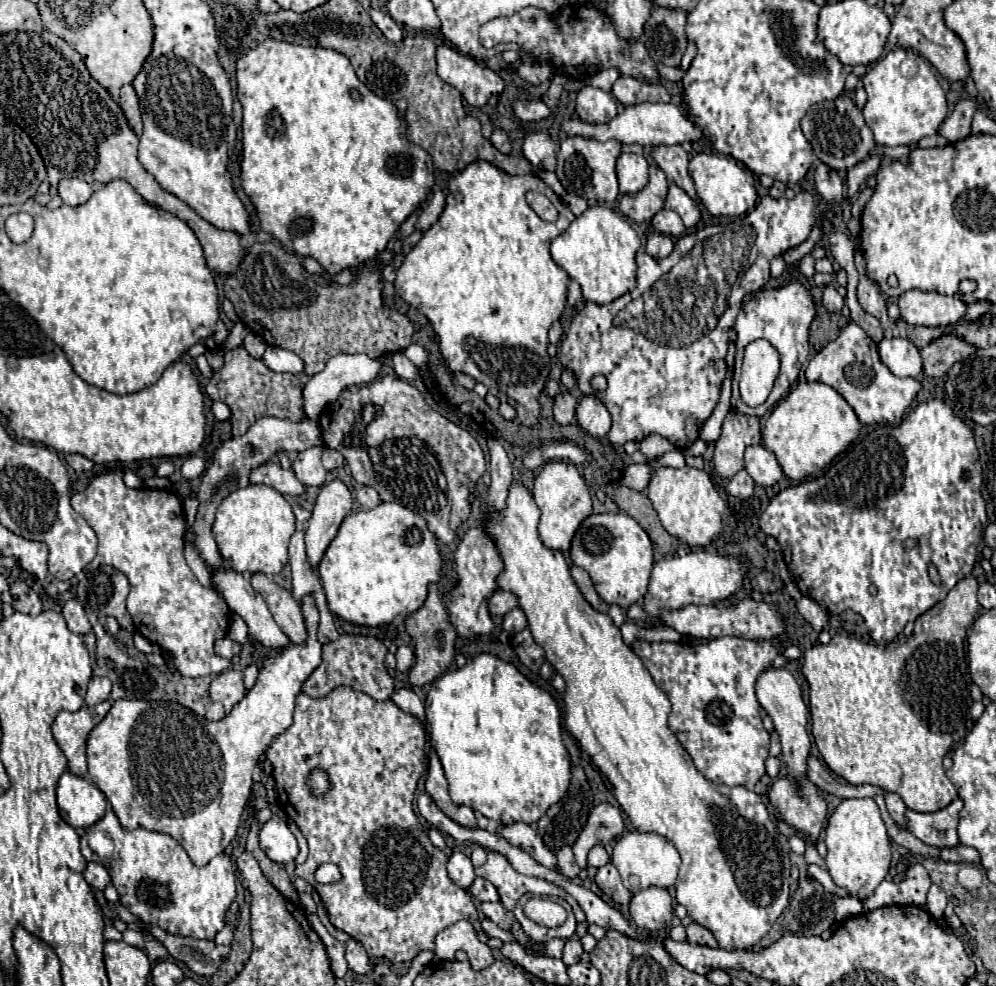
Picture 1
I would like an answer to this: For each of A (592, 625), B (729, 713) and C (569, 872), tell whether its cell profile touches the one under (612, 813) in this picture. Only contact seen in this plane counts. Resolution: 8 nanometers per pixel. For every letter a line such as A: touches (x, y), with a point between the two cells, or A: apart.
A: touches (617, 805)
B: apart
C: touches (575, 860)

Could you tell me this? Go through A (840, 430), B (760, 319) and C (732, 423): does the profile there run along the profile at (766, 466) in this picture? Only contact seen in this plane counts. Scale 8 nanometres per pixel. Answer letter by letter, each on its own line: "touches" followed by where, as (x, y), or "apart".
A: touches (775, 457)
B: apart
C: touches (744, 452)

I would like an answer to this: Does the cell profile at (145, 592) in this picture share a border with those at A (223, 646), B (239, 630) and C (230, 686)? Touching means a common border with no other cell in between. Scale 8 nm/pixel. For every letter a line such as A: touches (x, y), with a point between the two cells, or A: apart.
A: touches (215, 653)
B: touches (228, 625)
C: touches (222, 672)

